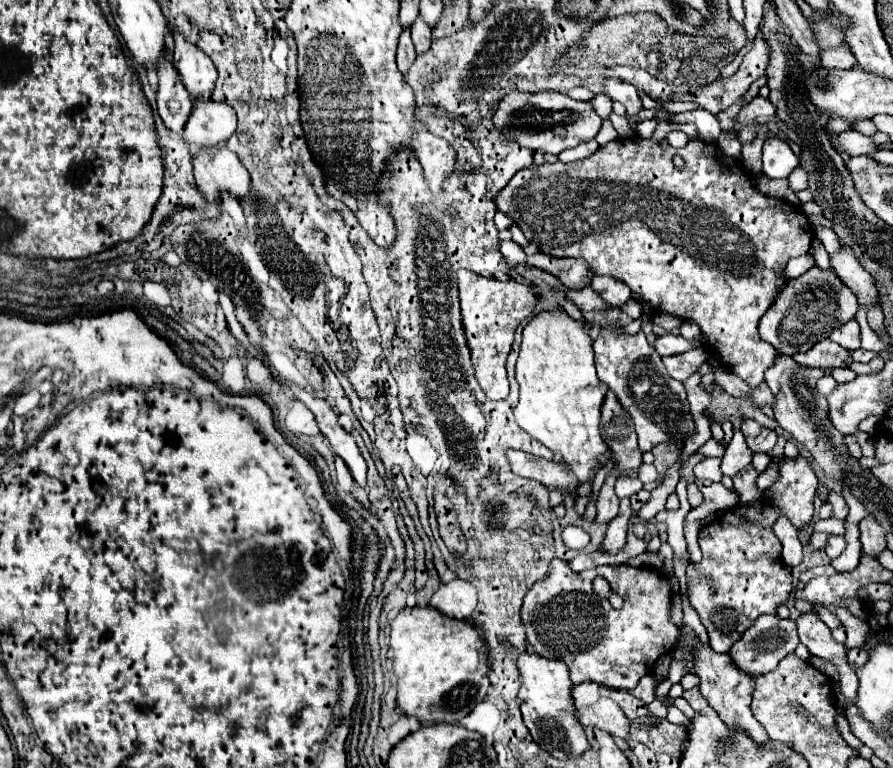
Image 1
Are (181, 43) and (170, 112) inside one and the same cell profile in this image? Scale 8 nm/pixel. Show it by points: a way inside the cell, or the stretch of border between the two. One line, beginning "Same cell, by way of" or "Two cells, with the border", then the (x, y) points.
Two cells, with the border (173, 53), (174, 67), (184, 87), (194, 99)

